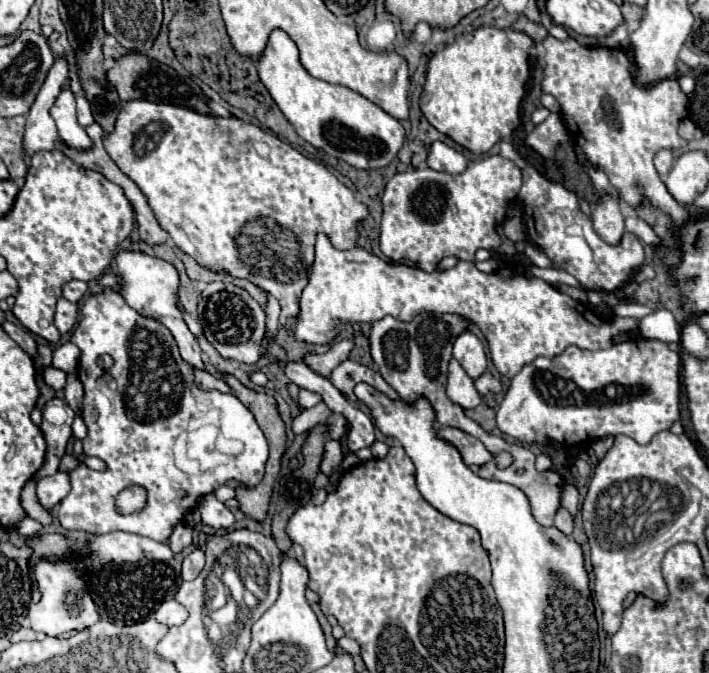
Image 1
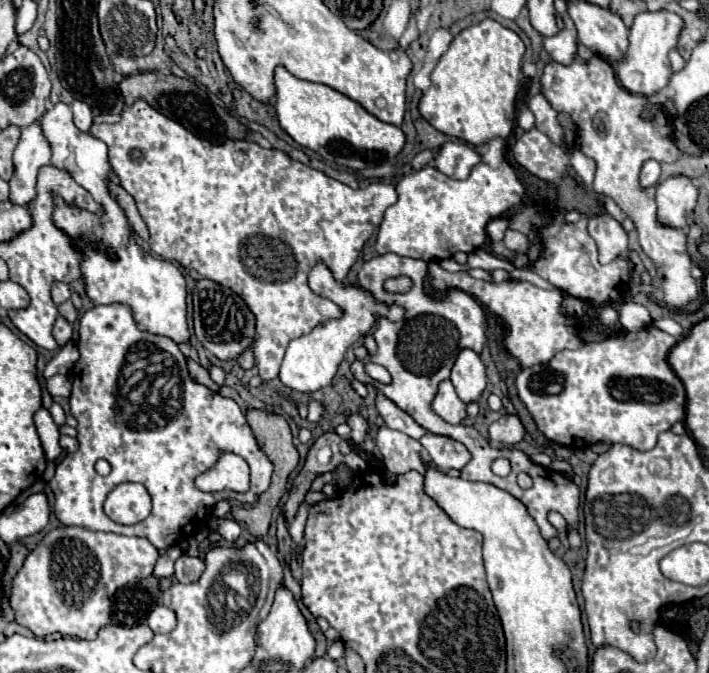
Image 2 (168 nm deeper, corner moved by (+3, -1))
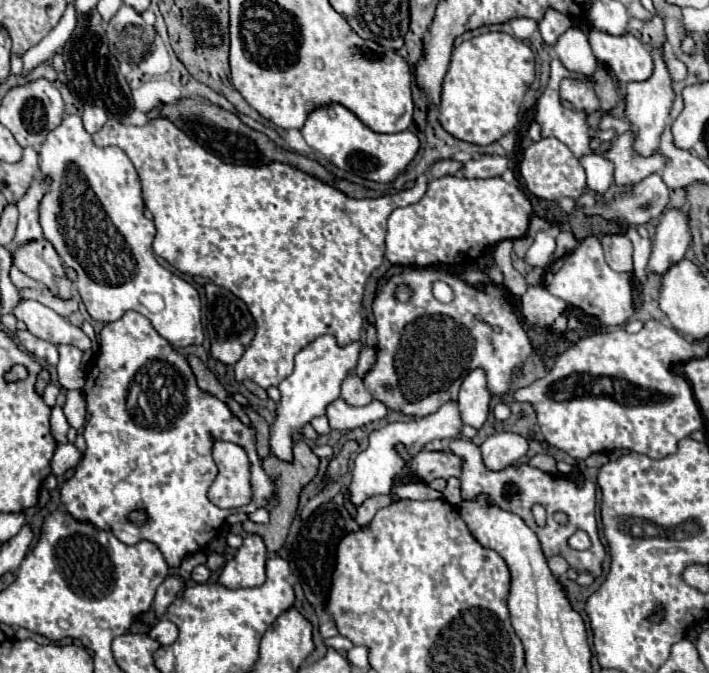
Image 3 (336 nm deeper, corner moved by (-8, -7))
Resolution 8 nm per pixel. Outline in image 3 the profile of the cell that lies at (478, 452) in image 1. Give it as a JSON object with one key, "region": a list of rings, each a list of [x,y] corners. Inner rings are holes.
{"region":[[[421,450],[415,456],[415,476],[423,482],[431,482],[435,478],[451,478],[459,476],[459,462],[461,458],[455,458],[451,452],[427,452]]]}

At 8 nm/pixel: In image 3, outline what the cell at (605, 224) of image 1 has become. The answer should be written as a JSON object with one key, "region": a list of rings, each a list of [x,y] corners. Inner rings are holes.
{"region":[[[611,234],[601,238],[601,246],[605,250],[607,264],[615,272],[633,272],[633,244],[627,236],[621,234]]]}

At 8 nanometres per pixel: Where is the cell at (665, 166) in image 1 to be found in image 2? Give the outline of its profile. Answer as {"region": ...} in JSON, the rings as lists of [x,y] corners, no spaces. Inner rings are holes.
{"region":[[[648,160],[644,166],[642,166],[642,172],[640,172],[640,184],[642,188],[648,188],[648,186],[654,186],[660,178],[660,162],[656,160]]]}

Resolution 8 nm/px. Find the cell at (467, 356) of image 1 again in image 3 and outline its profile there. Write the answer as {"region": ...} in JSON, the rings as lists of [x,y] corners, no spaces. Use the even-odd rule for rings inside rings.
{"region":[[[473,370],[461,384],[457,406],[459,406],[459,416],[463,424],[481,428],[487,420],[489,414],[489,400],[491,394],[487,390],[487,380],[483,370]]]}

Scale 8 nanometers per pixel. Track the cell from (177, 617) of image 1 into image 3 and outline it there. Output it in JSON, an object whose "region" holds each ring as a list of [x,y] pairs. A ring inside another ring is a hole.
{"region":[[[159,620],[159,622],[151,628],[149,636],[151,636],[153,640],[157,640],[159,644],[173,644],[175,638],[177,638],[177,626],[171,624],[169,620]]]}

